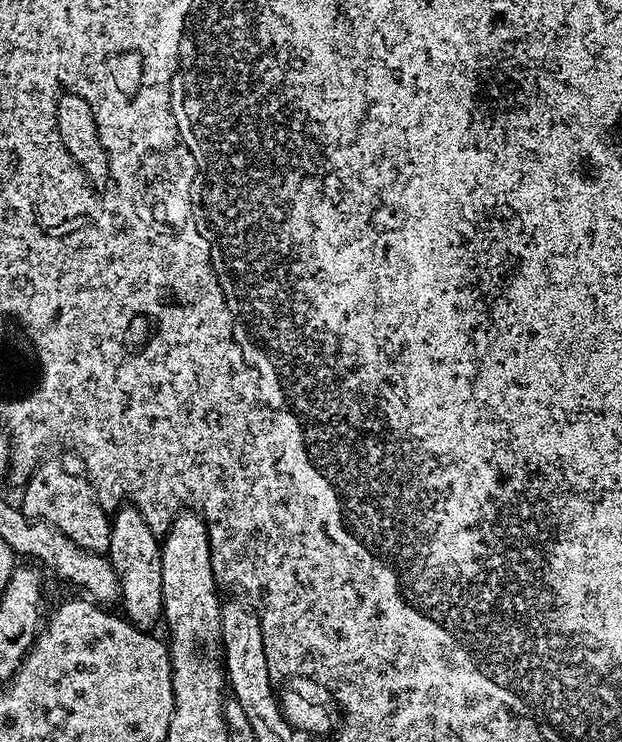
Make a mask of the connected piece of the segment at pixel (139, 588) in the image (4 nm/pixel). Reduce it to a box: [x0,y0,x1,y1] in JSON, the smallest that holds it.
[106,507,164,630]

